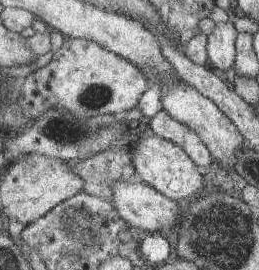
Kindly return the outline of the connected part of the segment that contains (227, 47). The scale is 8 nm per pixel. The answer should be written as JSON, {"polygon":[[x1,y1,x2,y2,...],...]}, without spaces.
{"polygon":[[231,17,226,23,215,25,209,35,207,53,209,54,210,67,219,74,228,72,230,67,235,66,237,59,237,38,239,37]]}

